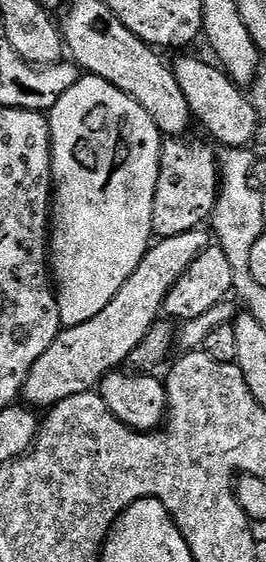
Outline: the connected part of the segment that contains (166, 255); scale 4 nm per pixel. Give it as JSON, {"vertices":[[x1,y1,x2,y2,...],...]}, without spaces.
{"vertices":[[196,229,181,233,177,237,159,239,148,247,141,265,121,285,117,297,89,321,81,325,63,327,59,336,37,357,33,369,29,369,27,381,23,384,22,398,28,399,35,409,50,409,65,401,65,397,95,391,99,382,110,371,122,368,129,353,141,345,141,337,149,333,156,319,160,318,165,297,173,289,176,281,189,269,189,265,209,246,208,232]]}

